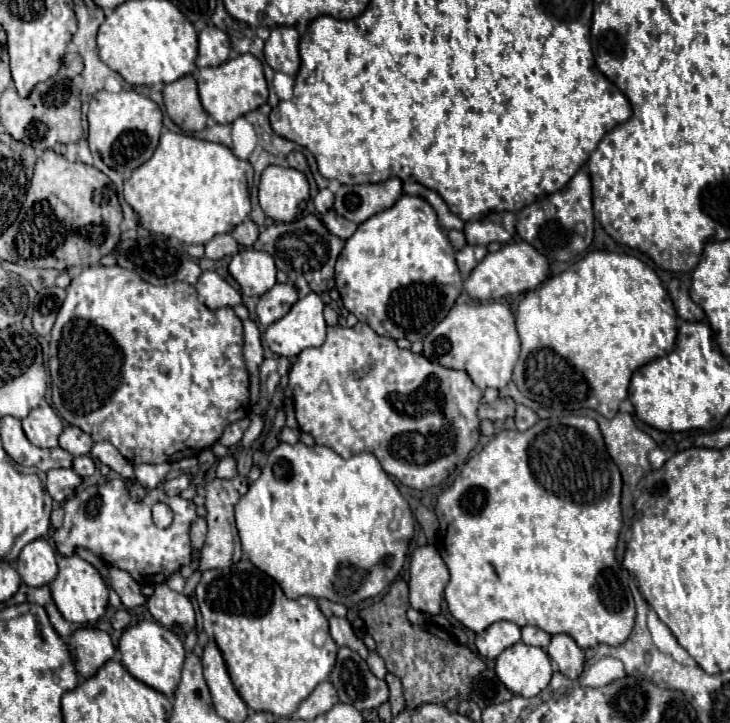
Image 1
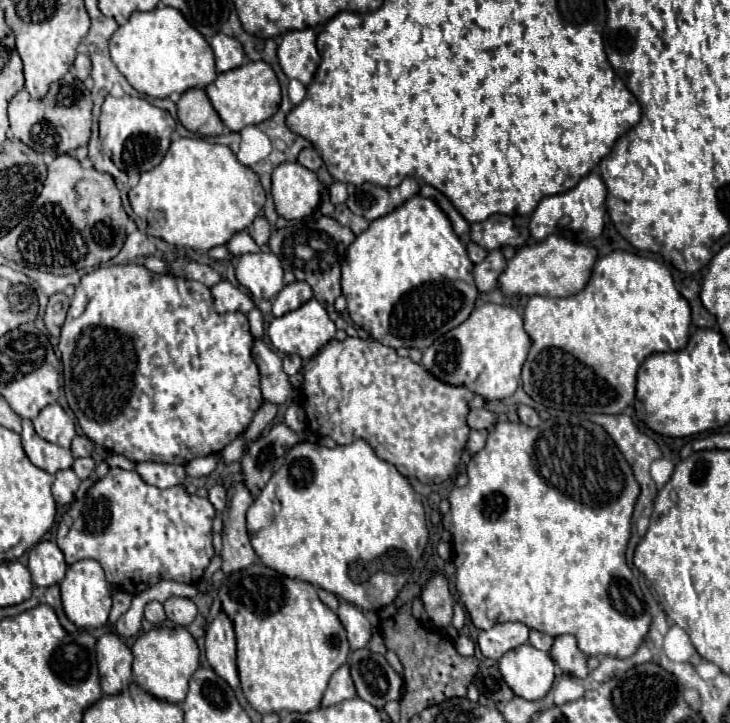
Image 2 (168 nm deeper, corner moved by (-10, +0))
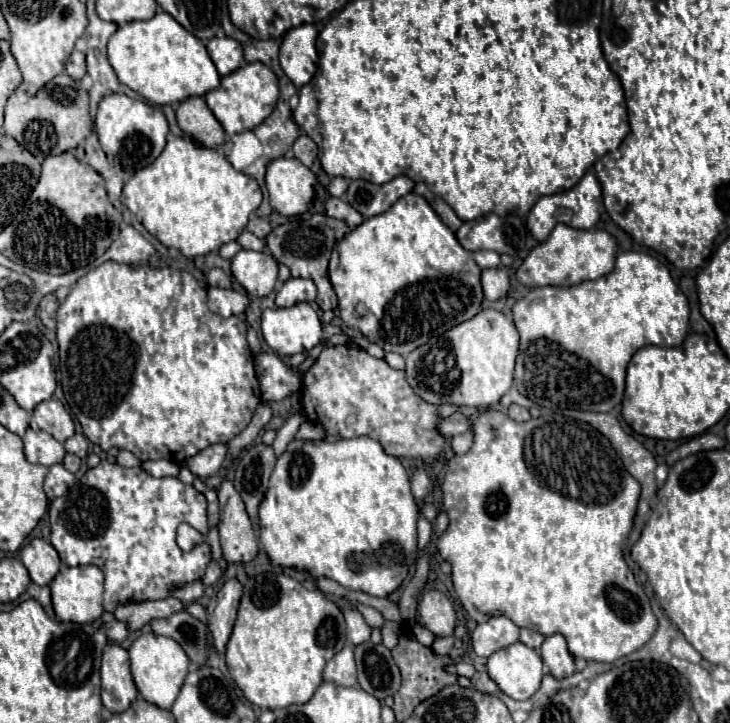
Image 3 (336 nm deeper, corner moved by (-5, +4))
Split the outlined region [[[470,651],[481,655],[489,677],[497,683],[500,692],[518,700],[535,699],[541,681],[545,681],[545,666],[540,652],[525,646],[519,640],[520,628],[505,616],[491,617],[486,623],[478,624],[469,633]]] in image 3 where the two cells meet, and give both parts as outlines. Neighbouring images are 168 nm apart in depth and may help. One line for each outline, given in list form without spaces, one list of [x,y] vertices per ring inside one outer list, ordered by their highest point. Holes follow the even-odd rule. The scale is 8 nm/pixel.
[[[495,616],[486,623],[478,624],[469,636],[470,651],[473,649],[481,655],[481,660],[485,660],[495,651],[519,641],[520,628],[505,616]]]
[[[520,640],[492,653],[484,660],[484,665],[500,692],[513,699],[535,699],[533,695],[546,679],[540,652]]]

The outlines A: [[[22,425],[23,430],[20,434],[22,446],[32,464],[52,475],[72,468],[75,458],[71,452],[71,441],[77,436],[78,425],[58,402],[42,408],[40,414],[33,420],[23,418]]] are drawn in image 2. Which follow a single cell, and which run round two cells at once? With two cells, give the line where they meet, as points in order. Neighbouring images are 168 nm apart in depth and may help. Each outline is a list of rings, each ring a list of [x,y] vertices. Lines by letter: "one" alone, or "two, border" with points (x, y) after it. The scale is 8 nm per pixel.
A: two, border (32, 420), (33, 430), (39, 436), (70, 450)

